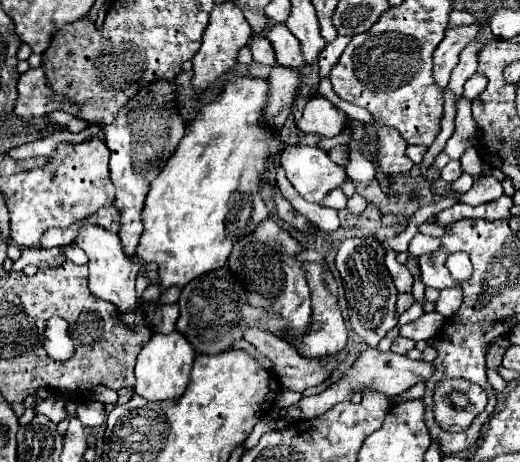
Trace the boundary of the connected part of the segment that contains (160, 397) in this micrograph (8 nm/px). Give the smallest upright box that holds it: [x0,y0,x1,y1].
[135,331,195,401]

